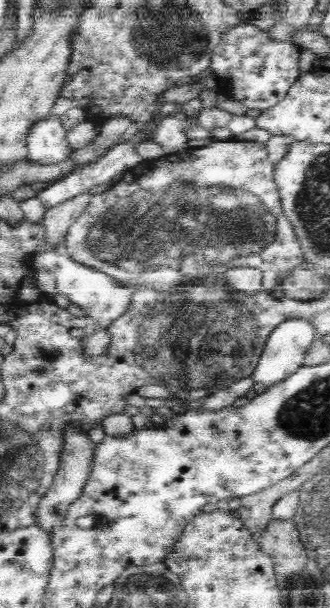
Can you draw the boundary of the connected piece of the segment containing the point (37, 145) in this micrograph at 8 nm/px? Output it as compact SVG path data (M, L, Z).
M51 115L35 124L27 142L31 162L51 165L71 160L74 148L64 137L62 126L57 117Z

